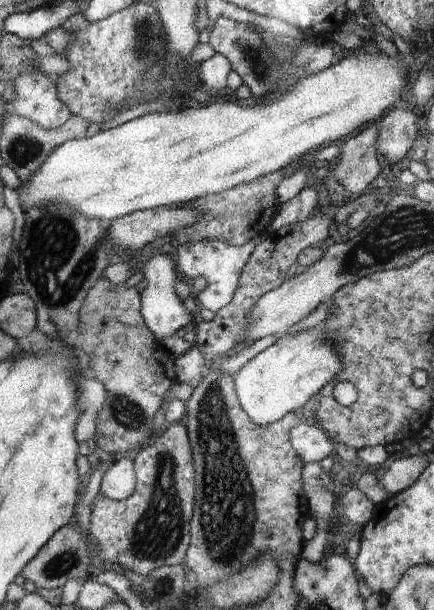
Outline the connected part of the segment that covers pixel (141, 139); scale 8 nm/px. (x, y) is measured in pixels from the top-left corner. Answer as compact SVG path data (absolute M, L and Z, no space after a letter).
M373 44L368 45L361 50L361 53L355 53L349 55L348 58L344 58L341 62L335 61L330 68L324 69L322 72L315 73L314 75L308 75L307 78L302 78L294 84L294 88L288 89L286 94L280 96L278 100L270 102L270 104L256 104L256 106L242 106L232 100L223 100L221 98L213 99L208 106L204 108L187 107L184 110L164 111L163 113L151 113L144 116L137 117L131 121L127 121L122 125L116 126L110 130L104 130L104 132L93 131L90 136L81 139L72 139L68 142L64 142L55 148L48 158L42 161L42 164L38 166L38 170L30 176L28 182L22 182L16 188L16 192L20 198L20 206L22 210L30 210L34 206L42 206L46 202L58 202L58 204L66 204L70 206L72 210L80 212L80 216L84 218L98 218L98 220L105 220L110 222L111 220L128 216L133 212L154 210L160 207L172 207L172 206L184 206L189 202L194 202L204 196L212 196L224 192L238 184L248 184L260 176L266 176L270 173L280 171L287 164L290 164L298 156L303 154L311 154L315 149L322 148L329 144L339 143L339 139L344 136L350 136L352 132L356 132L360 126L367 126L371 123L376 123L380 118L394 107L394 104L400 101L402 96L402 90L413 79L408 74L409 67L404 60L396 60L390 55L378 50Z

